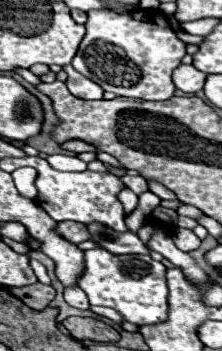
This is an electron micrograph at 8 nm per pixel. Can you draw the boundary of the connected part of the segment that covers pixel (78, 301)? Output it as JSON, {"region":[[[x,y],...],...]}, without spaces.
{"region":[[[66,287],[64,299],[68,305],[72,305],[76,309],[88,309],[88,297],[84,295],[84,291],[80,287]]]}

